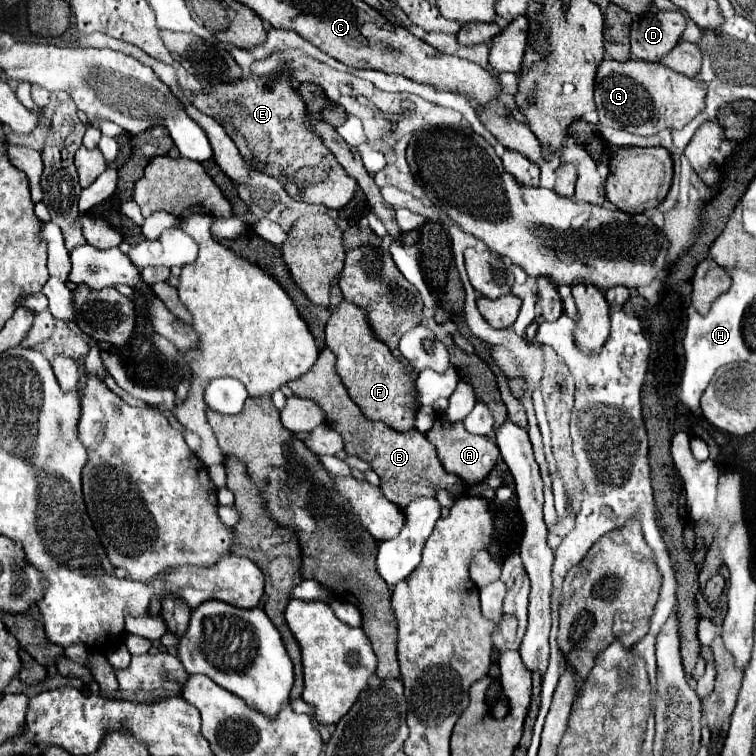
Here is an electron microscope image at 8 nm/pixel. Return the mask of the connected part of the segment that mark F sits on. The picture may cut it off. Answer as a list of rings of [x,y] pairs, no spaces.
[[[342,301],[338,311],[334,311],[326,323],[326,345],[336,355],[336,373],[364,417],[382,421],[396,431],[408,431],[414,427],[416,415],[412,377],[404,373],[404,365],[390,353],[390,349],[380,345],[372,335],[364,311],[348,301]]]

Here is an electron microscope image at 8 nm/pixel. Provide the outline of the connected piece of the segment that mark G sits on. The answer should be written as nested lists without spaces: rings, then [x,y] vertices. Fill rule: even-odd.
[[[606,57],[596,73],[594,101],[602,125],[650,137],[662,129],[684,129],[684,125],[688,125],[696,113],[704,111],[706,93],[708,85],[676,73],[662,63],[634,59],[620,63]]]

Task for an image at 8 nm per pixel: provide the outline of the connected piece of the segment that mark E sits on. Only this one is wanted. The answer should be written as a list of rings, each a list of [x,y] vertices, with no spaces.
[[[284,71],[280,75],[280,79],[276,81],[272,77],[272,81],[276,83],[270,91],[266,91],[266,83],[270,79],[266,77],[246,77],[240,79],[236,83],[224,83],[224,85],[216,85],[210,93],[198,93],[194,95],[192,103],[206,115],[210,115],[212,119],[216,119],[224,131],[228,133],[228,137],[236,143],[242,159],[254,169],[260,171],[264,175],[276,177],[284,189],[288,189],[290,197],[296,197],[296,201],[308,201],[308,203],[318,203],[324,205],[328,209],[342,209],[344,205],[350,203],[350,199],[354,197],[354,189],[356,189],[356,181],[342,169],[342,165],[336,161],[336,157],[322,145],[320,137],[314,135],[308,125],[306,125],[306,107],[304,101],[300,99],[300,95],[290,87],[290,77],[288,71]]]

